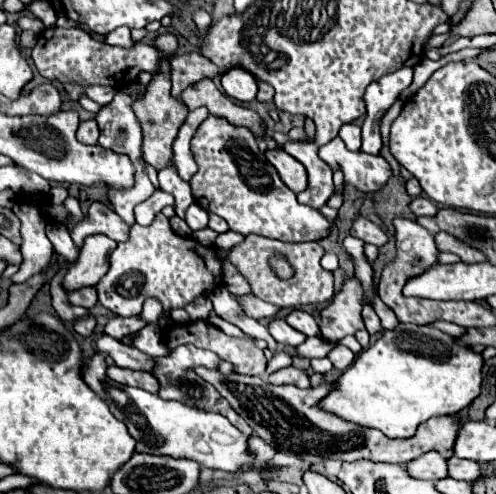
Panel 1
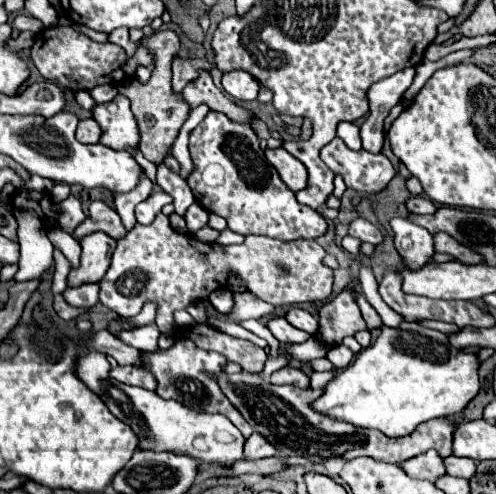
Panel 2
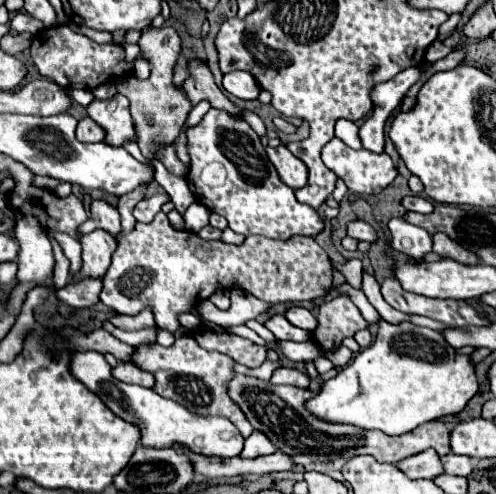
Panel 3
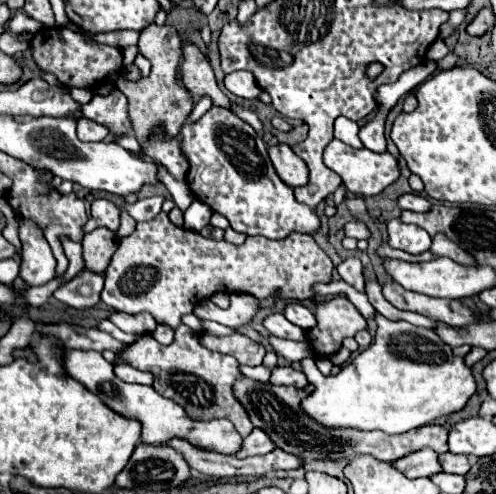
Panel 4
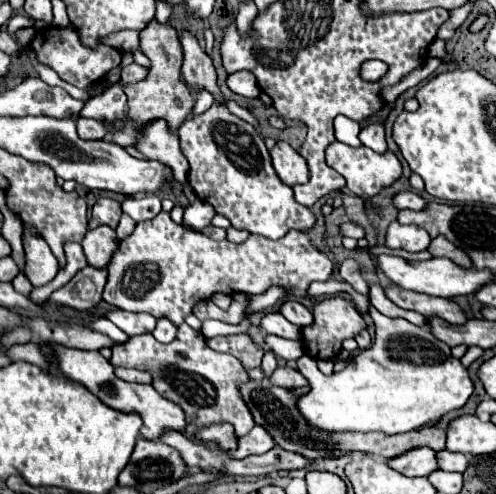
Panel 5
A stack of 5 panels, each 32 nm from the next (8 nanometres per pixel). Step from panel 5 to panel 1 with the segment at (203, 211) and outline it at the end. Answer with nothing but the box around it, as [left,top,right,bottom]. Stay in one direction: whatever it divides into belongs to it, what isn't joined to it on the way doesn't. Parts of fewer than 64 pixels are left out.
[186,204,208,230]

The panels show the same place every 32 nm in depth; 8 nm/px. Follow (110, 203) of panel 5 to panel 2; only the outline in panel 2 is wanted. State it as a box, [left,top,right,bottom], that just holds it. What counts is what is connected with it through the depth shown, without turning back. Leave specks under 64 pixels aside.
[72,202,126,242]

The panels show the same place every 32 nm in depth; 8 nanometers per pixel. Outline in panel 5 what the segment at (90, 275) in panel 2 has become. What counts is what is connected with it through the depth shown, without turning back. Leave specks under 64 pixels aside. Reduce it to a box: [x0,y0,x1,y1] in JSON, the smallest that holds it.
[82,226,118,268]

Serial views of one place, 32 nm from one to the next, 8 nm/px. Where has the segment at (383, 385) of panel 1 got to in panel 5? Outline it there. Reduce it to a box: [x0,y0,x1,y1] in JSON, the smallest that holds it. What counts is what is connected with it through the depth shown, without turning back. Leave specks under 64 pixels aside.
[298,308,474,434]

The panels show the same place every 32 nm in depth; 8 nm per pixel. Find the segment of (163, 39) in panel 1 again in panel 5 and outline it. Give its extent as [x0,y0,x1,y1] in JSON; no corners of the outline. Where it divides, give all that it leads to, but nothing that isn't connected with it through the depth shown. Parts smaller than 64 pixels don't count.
[124,20,194,134]

